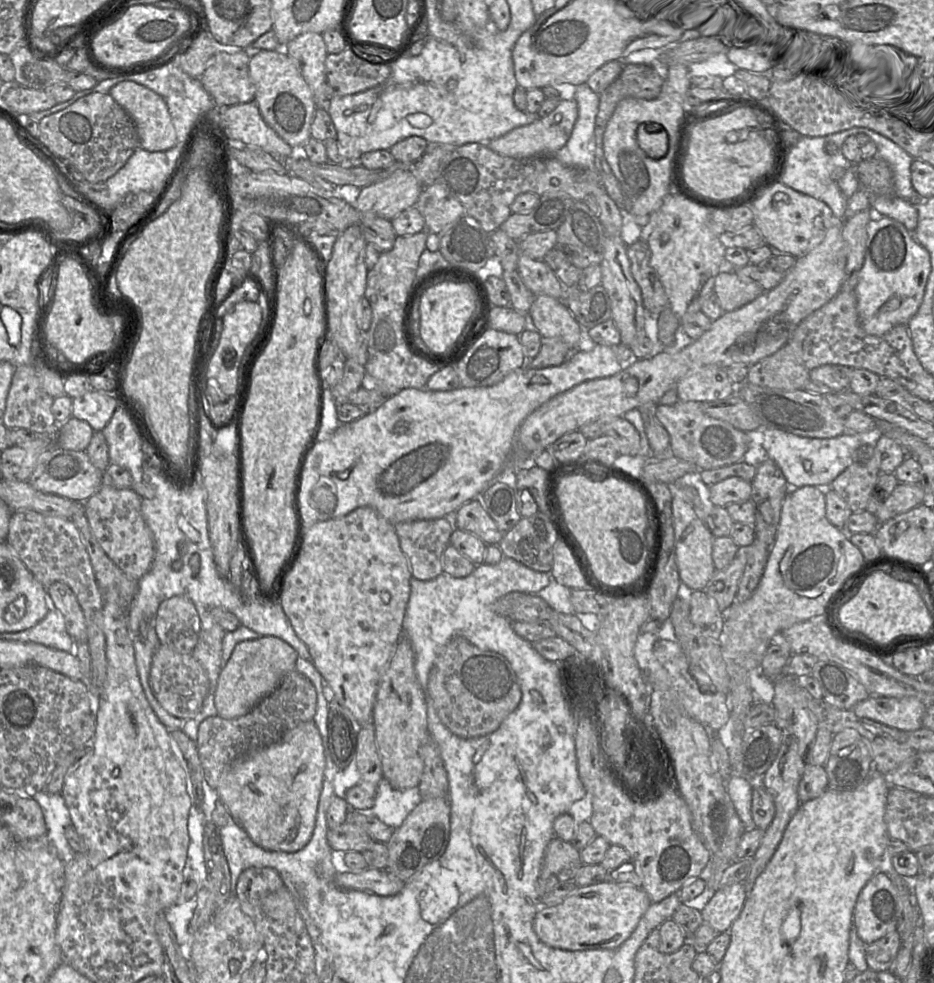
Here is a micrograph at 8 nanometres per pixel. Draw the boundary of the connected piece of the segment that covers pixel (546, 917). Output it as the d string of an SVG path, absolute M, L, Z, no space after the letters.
M601 882L573 890L560 904L540 907L533 929L546 945L562 950L615 949L635 930L651 905L648 894L633 885Z

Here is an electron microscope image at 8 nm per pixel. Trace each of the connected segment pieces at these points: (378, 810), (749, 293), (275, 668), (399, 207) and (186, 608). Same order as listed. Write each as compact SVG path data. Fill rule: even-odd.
M383 778L376 788L371 810L383 823L395 829L421 801L418 787L399 790Z
M727 266L716 276L714 282L713 292L724 312L736 310L765 292L756 282L742 281L733 269L734 267Z
M260 636L238 643L218 677L214 696L217 715L234 719L247 714L279 686L288 672L295 669L297 658L295 649L275 636Z
M411 170L397 171L381 182L362 188L351 206L391 221L414 207L423 189Z
M178 595L162 601L154 619L161 645L178 653L191 653L197 644L200 618L190 599Z

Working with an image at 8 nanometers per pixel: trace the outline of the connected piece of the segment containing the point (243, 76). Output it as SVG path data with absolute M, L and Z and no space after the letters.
M244 50L217 52L210 59L199 79L216 106L230 106L255 99L256 86L249 74L249 61Z

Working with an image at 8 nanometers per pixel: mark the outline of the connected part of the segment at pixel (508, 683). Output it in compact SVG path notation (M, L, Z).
M463 636L451 638L441 649L430 670L426 694L432 698L441 722L465 739L497 730L522 698L510 662L497 652L478 648Z

